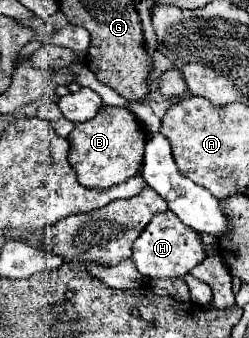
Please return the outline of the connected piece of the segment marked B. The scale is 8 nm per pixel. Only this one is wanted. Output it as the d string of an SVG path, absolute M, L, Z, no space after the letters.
M104 105L94 119L74 125L72 133L68 135L68 159L82 185L86 185L88 189L108 189L140 173L144 157L144 139L146 133L128 109Z

